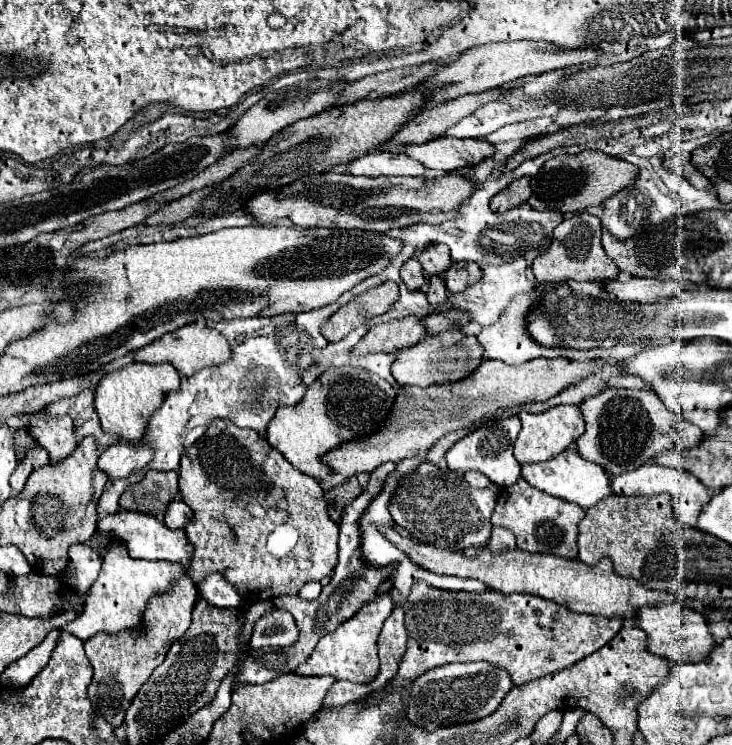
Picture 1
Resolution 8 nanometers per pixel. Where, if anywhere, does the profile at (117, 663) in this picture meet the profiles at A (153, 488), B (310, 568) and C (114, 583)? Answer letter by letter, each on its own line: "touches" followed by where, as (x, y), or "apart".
A: apart
B: touches (190, 578)
C: touches (159, 595)

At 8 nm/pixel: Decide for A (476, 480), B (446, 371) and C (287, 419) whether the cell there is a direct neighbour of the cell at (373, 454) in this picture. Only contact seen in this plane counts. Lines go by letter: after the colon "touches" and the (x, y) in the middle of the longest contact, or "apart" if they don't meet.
A: apart
B: touches (445, 383)
C: touches (359, 439)

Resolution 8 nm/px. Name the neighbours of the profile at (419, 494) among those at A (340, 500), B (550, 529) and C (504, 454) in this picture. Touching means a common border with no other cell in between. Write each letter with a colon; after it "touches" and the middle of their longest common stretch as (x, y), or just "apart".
A: apart
B: touches (493, 508)
C: touches (452, 470)

